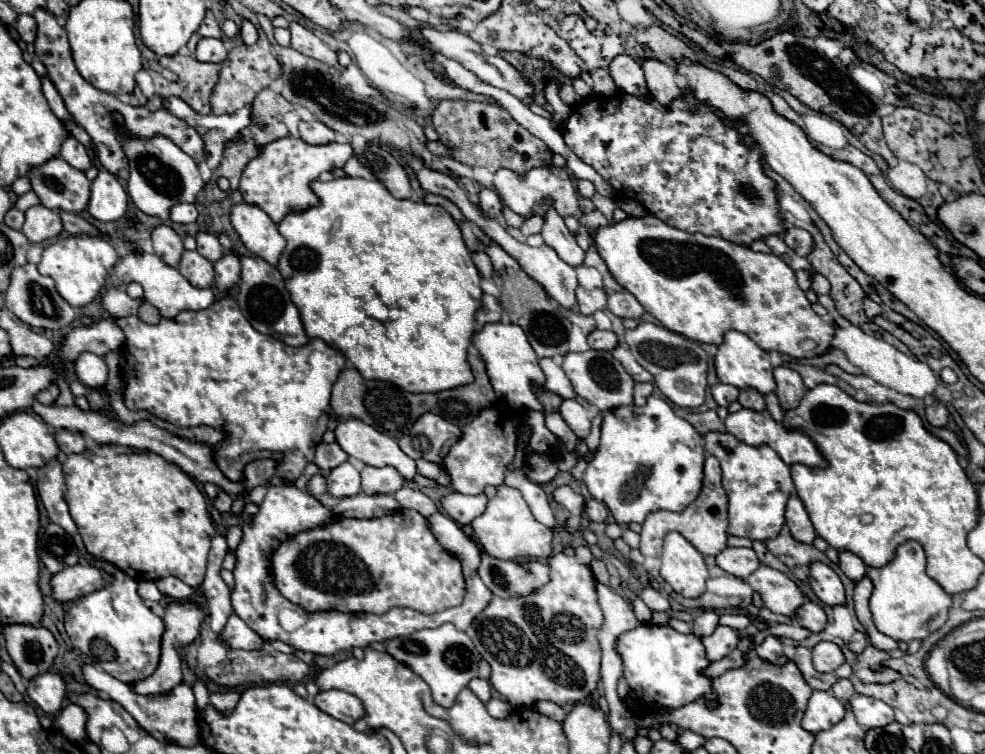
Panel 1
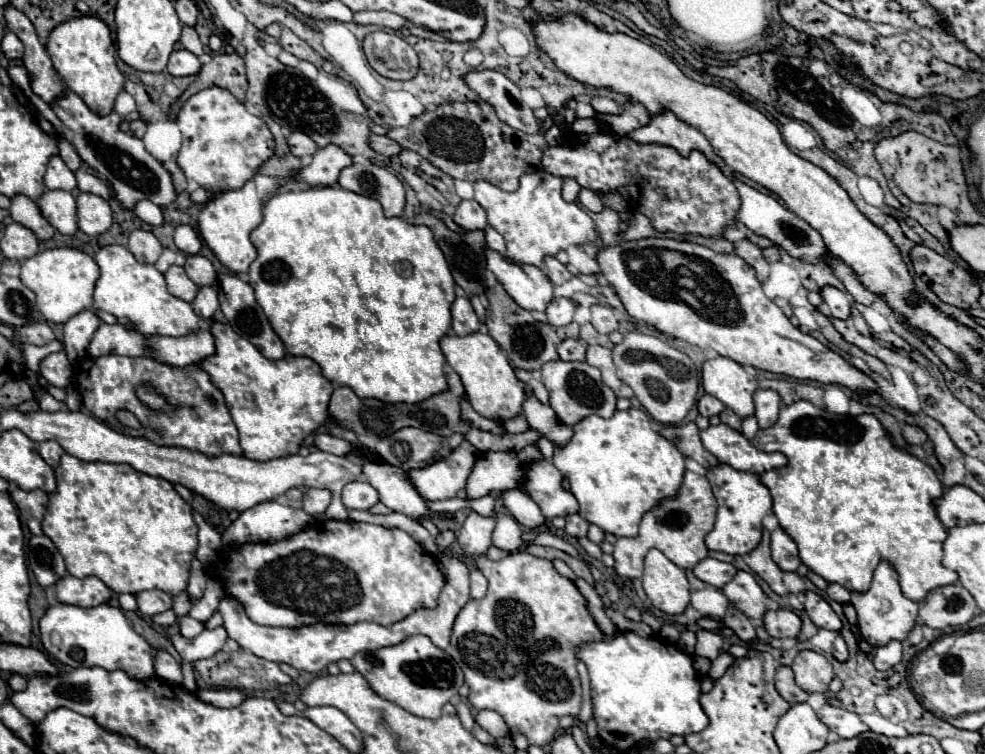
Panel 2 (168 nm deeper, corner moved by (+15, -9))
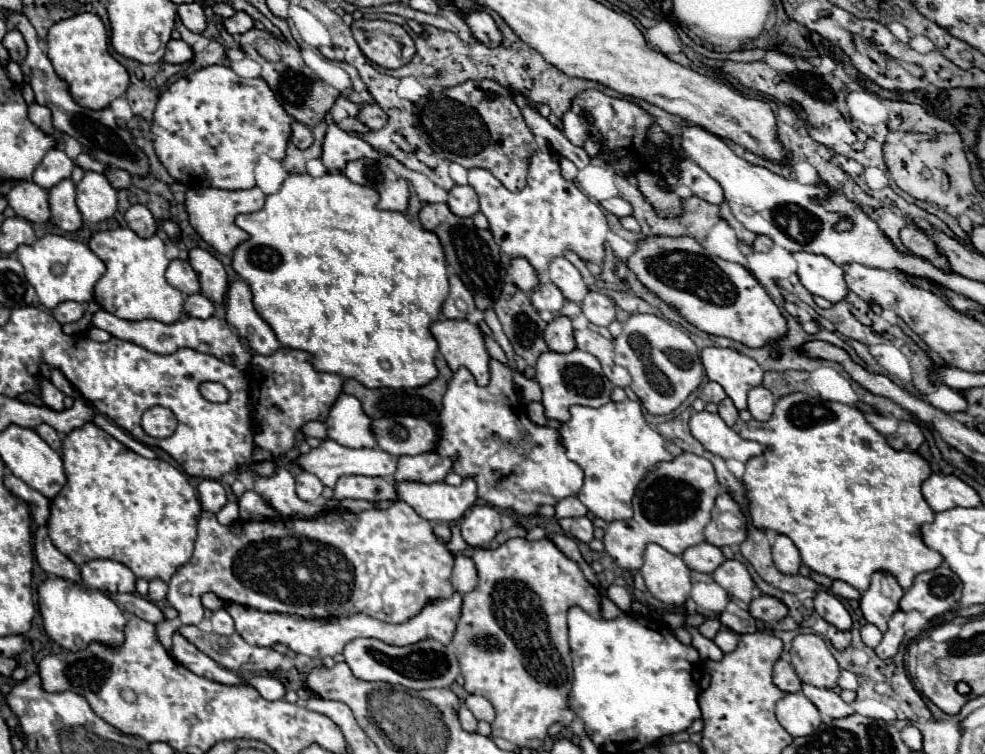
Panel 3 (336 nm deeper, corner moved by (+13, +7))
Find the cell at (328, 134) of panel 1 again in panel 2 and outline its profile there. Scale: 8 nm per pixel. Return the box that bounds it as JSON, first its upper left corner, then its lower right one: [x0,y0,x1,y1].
[287,132,317,158]

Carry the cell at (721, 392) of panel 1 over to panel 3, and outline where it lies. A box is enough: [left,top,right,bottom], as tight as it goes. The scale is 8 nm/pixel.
[699,382,727,404]

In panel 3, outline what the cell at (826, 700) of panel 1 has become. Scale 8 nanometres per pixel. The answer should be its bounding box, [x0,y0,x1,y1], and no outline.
[777,692,821,736]

